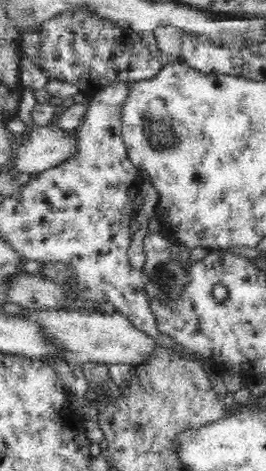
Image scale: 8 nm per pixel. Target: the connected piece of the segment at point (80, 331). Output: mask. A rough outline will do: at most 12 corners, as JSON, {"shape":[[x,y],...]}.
{"shape":[[28,310],[70,367],[141,365],[157,339],[118,311]]}

